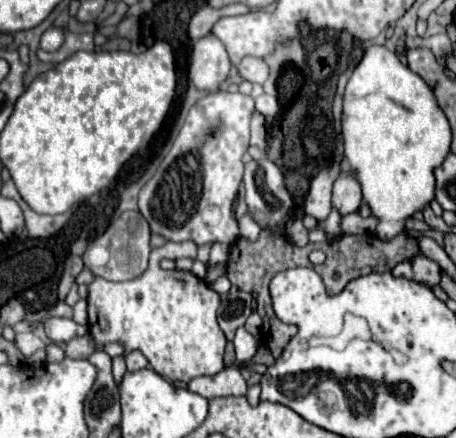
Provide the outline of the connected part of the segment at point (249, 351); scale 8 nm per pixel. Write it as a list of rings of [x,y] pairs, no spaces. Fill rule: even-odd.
[[[238,328],[236,338],[234,338],[234,348],[236,348],[236,360],[238,362],[248,362],[254,358],[260,342],[254,334],[250,334],[246,328]]]

